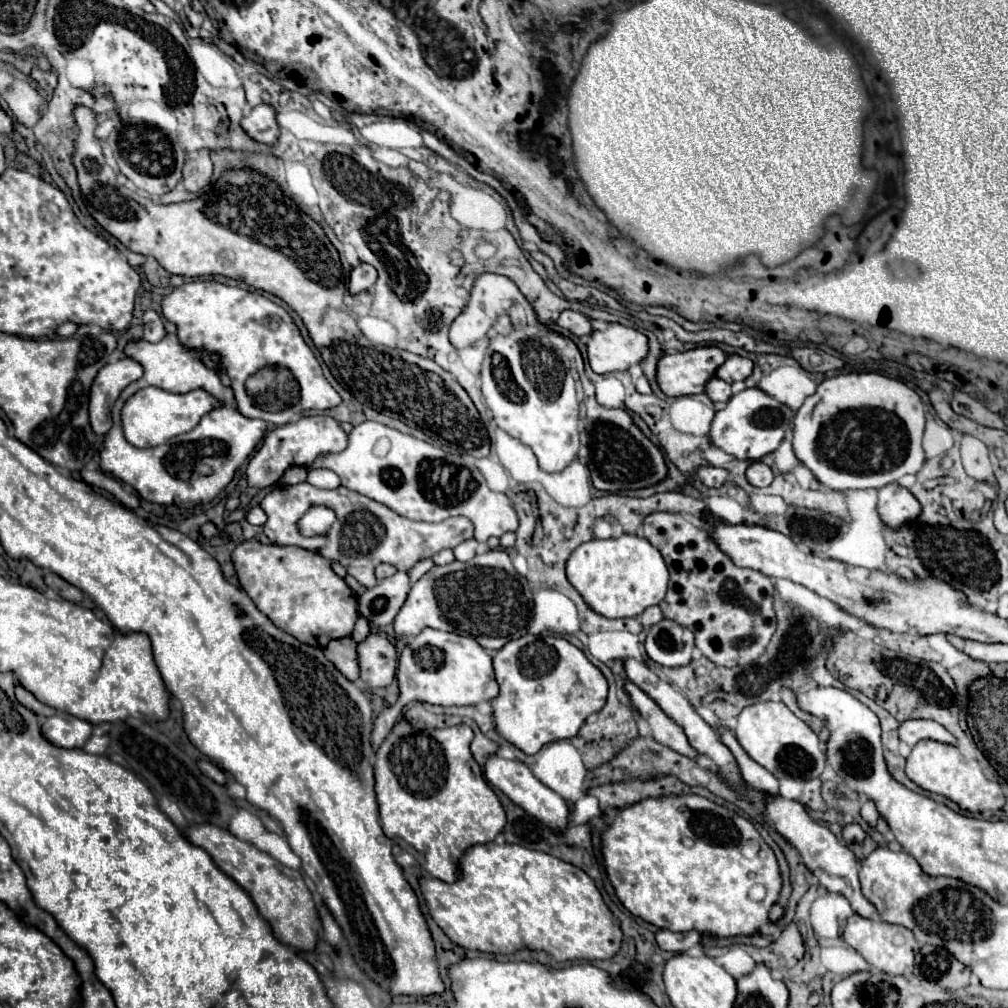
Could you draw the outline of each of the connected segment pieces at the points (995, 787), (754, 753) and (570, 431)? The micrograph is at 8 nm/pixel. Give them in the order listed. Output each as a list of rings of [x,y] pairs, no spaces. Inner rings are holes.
[[[918,741],[906,761],[906,775],[922,789],[942,795],[950,801],[954,801],[960,809],[970,813],[982,813],[982,811],[994,811],[1004,807],[1004,793],[998,783],[988,781],[982,773],[978,761],[966,759],[956,747],[942,745],[938,741]]]
[[[764,701],[744,707],[738,715],[736,739],[758,765],[768,769],[778,779],[816,779],[826,767],[826,753],[818,735],[802,719],[798,719],[784,703]]]
[[[514,325],[512,333],[496,335],[490,339],[486,347],[486,357],[480,369],[482,379],[482,395],[498,423],[500,429],[528,445],[540,469],[546,473],[558,473],[578,455],[578,397],[576,397],[576,381],[570,373],[570,359],[556,349],[548,339],[548,329],[542,329],[536,337],[528,337],[518,325]]]

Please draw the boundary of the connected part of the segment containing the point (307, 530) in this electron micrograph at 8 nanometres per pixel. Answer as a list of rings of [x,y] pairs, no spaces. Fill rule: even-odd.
[[[310,507],[302,519],[298,521],[298,531],[304,537],[314,537],[314,535],[324,535],[336,521],[336,513],[330,507]]]

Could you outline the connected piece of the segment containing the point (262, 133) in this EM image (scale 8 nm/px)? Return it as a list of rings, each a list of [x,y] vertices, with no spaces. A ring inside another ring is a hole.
[[[260,103],[256,105],[244,119],[242,119],[242,127],[246,129],[246,133],[260,141],[260,143],[268,143],[274,145],[280,133],[280,127],[276,123],[276,111],[272,105],[268,103]]]

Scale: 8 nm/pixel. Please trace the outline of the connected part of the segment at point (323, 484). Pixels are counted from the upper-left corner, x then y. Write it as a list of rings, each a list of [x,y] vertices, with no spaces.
[[[308,469],[306,481],[318,489],[336,489],[340,485],[340,477],[330,469]]]

